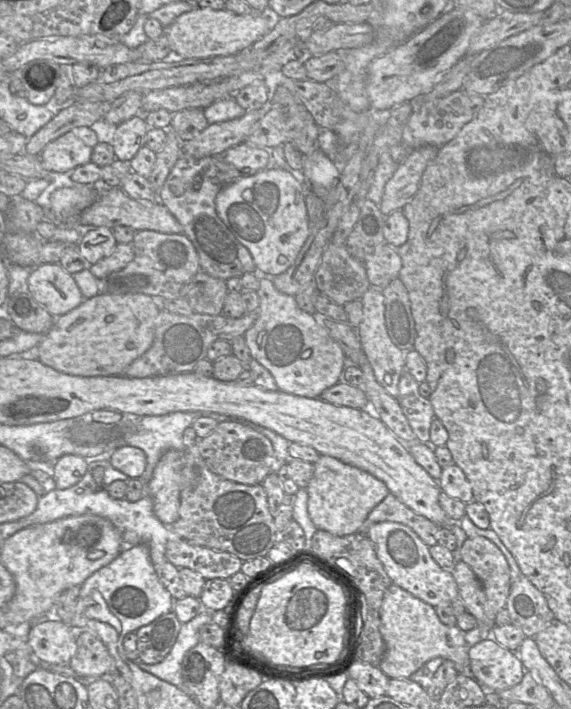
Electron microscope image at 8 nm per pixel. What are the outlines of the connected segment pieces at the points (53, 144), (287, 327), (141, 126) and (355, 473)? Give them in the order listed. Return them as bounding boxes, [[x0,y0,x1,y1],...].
[[39,127,98,173],[243,276,348,398],[110,115,149,161],[305,455,390,536]]

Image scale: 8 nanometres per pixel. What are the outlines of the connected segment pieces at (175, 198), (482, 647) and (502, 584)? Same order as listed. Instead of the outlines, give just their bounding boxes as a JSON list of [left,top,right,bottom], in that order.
[[158,154,256,280],[469,638,525,691],[458,537,511,626]]

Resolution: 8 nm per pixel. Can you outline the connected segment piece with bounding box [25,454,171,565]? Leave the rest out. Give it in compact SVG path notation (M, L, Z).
M109 454L86 459L88 460L88 469L82 479L69 488L50 490L39 496L35 511L25 517L25 522L32 526L69 516L94 514L109 520L115 526L124 547L144 544L148 549L153 565L167 561L165 548L171 535L171 529L155 516L151 497L146 495L136 502L110 497L106 486L116 480L127 481L129 477L110 464Z

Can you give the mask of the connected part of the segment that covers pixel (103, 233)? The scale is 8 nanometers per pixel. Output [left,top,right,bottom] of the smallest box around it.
[76,225,117,265]

